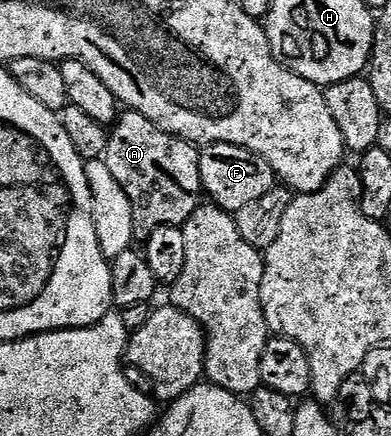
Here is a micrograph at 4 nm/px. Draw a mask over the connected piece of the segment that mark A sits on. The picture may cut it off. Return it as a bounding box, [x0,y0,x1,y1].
[105,111,203,242]

